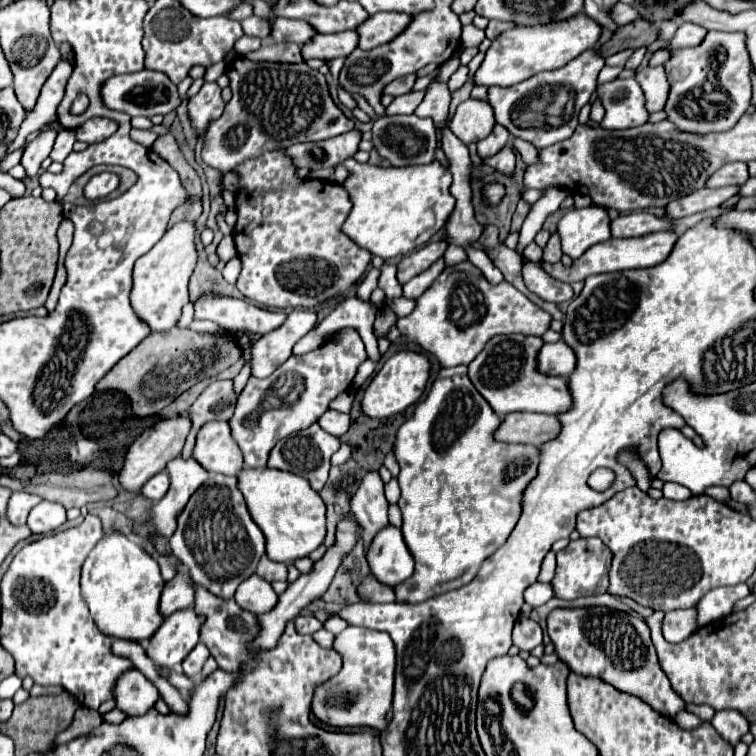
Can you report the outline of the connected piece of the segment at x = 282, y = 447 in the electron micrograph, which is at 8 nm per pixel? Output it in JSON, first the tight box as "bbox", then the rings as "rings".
{"bbox":[268,424,340,492],"rings":[[[312,424],[308,430],[300,430],[284,440],[280,440],[268,460],[268,468],[276,468],[276,470],[284,470],[284,472],[292,472],[298,474],[302,478],[306,478],[310,482],[310,486],[320,492],[322,486],[326,484],[328,478],[328,470],[330,470],[330,458],[332,454],[340,448],[340,440],[328,432],[324,432],[318,424]]]}

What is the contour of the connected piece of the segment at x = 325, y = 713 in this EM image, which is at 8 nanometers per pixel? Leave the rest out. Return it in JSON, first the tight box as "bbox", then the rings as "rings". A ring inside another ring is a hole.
{"bbox":[312,626,394,732],"rings":[[[348,626],[336,636],[334,648],[342,654],[344,666],[328,682],[316,686],[312,698],[312,714],[334,728],[374,728],[384,732],[388,728],[386,714],[392,708],[394,694],[394,642],[388,634],[360,626]]]}

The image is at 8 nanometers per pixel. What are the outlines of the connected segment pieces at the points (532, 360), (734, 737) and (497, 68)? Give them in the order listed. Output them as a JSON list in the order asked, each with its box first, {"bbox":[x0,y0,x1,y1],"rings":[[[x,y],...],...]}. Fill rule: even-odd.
[{"bbox":[468,334,572,416],"rings":[[[508,334],[498,336],[488,342],[484,352],[478,354],[468,364],[468,378],[476,390],[488,400],[496,414],[506,416],[510,412],[544,412],[544,414],[564,414],[572,408],[572,394],[568,388],[568,378],[564,376],[544,376],[538,372],[538,352],[542,348],[540,336]]]},{"bbox":[712,710,750,746],"rings":[[[720,710],[712,718],[712,726],[730,746],[736,746],[740,738],[748,732],[750,724],[742,714],[736,714],[736,710]]]},{"bbox":[474,12,602,86],"rings":[[[584,12],[562,22],[516,26],[512,30],[502,32],[496,40],[492,40],[492,46],[488,48],[486,58],[478,68],[474,80],[476,84],[484,84],[484,86],[512,86],[538,72],[562,68],[570,60],[580,56],[584,50],[594,48],[594,44],[600,40],[600,34],[602,34],[602,26],[596,24],[592,18],[588,18]]]}]

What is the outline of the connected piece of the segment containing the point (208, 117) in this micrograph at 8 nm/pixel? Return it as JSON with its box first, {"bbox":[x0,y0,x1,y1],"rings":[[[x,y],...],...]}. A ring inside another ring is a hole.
{"bbox":[188,82,224,132],"rings":[[[204,82],[200,92],[188,100],[188,112],[192,126],[202,132],[212,120],[218,120],[224,112],[224,100],[220,96],[220,86],[216,82]]]}

